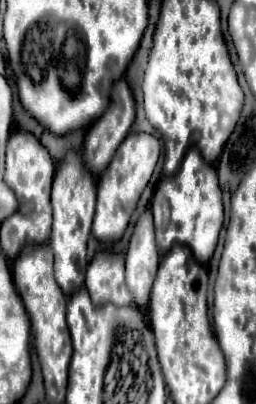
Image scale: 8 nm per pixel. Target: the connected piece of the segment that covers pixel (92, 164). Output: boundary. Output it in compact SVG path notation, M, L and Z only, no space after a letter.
M125 77L117 79L113 85L113 93L111 93L111 103L107 107L107 111L91 125L91 129L87 131L85 137L85 145L83 145L83 157L85 157L85 165L91 173L99 175L111 161L113 153L117 151L117 147L121 145L121 141L127 137L131 125L135 121L135 101L133 101L133 93L131 87L127 83Z

